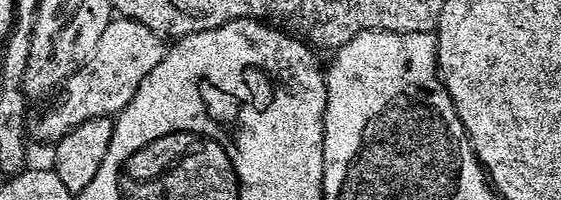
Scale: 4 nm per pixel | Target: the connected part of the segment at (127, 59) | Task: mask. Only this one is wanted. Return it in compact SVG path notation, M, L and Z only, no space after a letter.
M111 18L86 64L66 79L53 96L54 104L35 123L33 120L33 138L35 135L50 145L72 133L72 129L84 121L117 116L126 108L128 101L132 101L136 89L140 89L140 81L144 81L144 77L148 77L148 73L160 65L167 50L167 40L137 19Z

